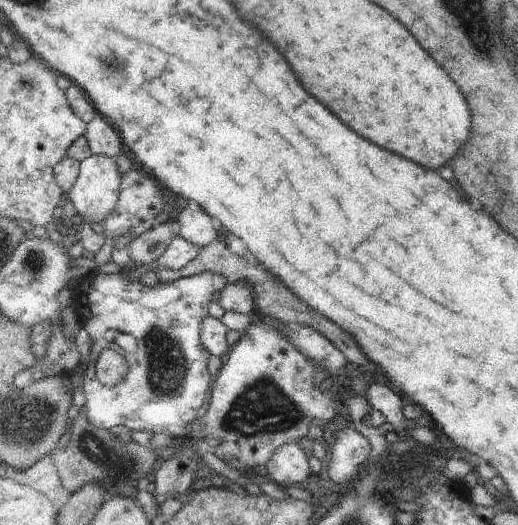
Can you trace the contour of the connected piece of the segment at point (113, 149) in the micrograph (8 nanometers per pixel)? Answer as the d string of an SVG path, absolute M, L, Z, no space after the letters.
M104 115L88 124L88 134L91 148L95 155L118 158L121 154L124 136Z

